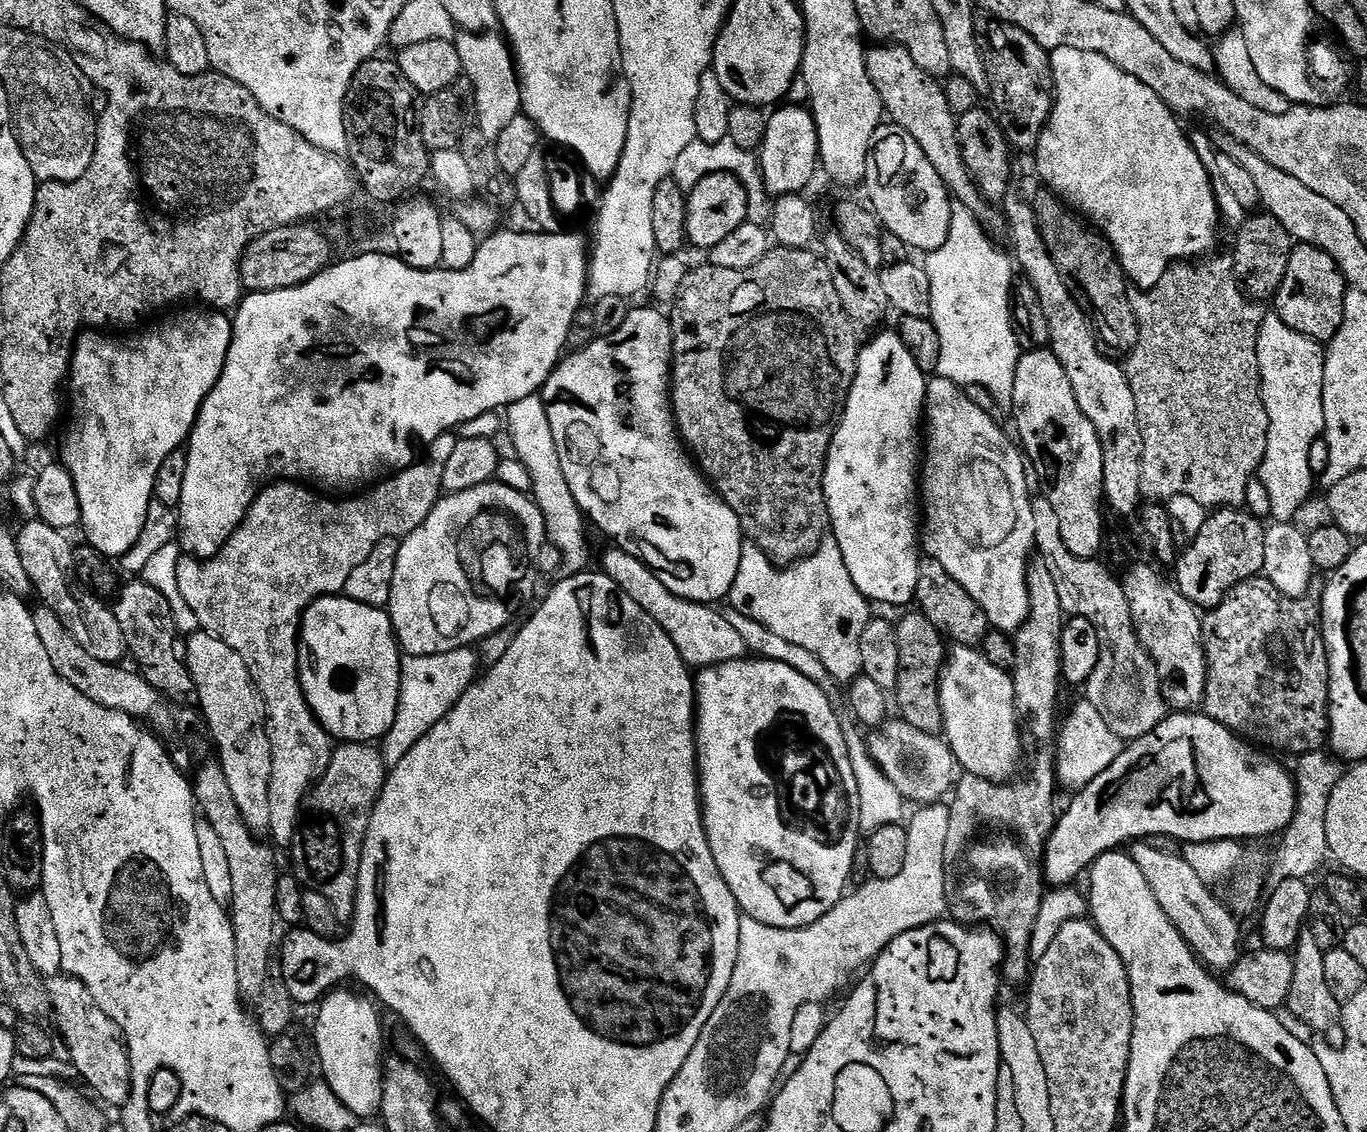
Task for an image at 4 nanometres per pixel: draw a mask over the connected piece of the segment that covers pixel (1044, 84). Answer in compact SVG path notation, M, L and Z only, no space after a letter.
M987 14L976 17L976 37L986 62L987 91L992 92L991 107L1000 121L1000 128L1017 153L1031 153L1052 117L1052 105L1056 102L1056 79L1049 49L1038 46L1026 30Z

